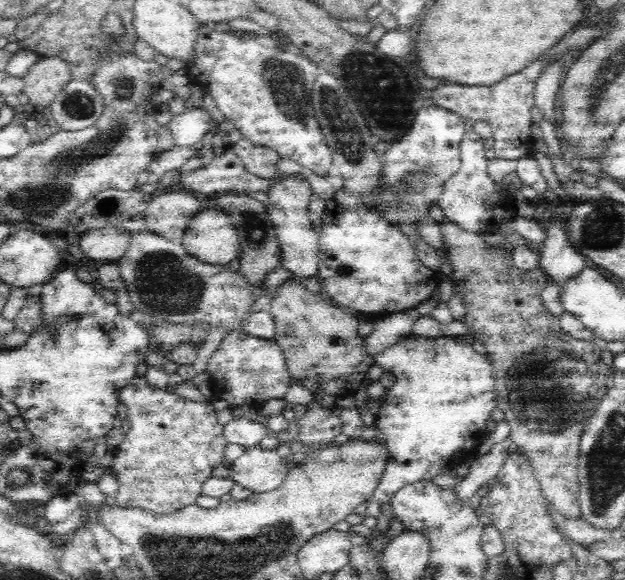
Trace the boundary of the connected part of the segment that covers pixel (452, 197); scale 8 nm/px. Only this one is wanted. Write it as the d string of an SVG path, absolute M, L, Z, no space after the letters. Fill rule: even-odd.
M468 130L461 138L460 147L460 168L455 175L447 178L440 189L438 205L443 211L443 216L458 224L466 231L479 232L497 230L502 226L506 218L509 220L528 220L526 216L518 218L514 211L514 203L511 195L505 191L499 195L494 190L494 180L488 176L486 152L490 141L478 135L475 131Z

